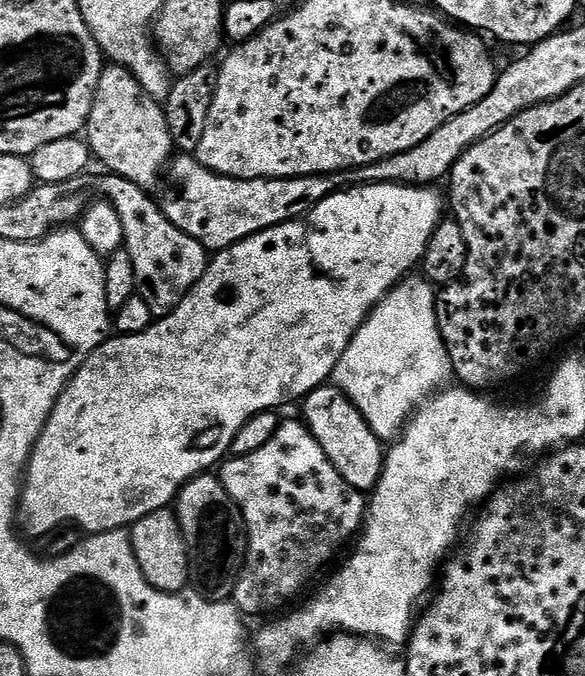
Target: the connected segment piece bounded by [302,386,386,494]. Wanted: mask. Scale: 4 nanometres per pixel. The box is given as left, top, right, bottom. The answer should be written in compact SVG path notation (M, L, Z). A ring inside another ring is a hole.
M321 386L304 397L302 407L303 423L311 428L312 437L318 442L318 446L322 446L334 470L342 474L342 478L351 488L365 494L371 493L384 469L386 448L376 437L374 430L370 430L354 402L350 402L350 398L346 398L346 394L335 386Z

